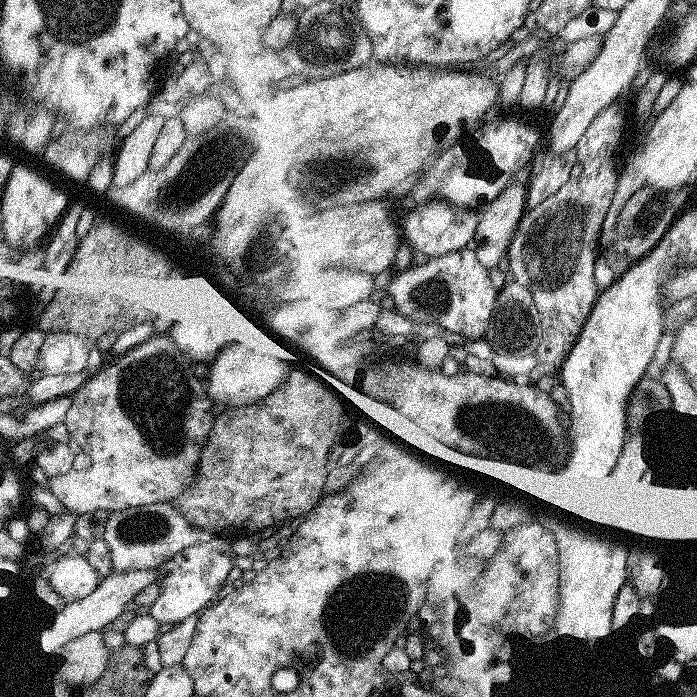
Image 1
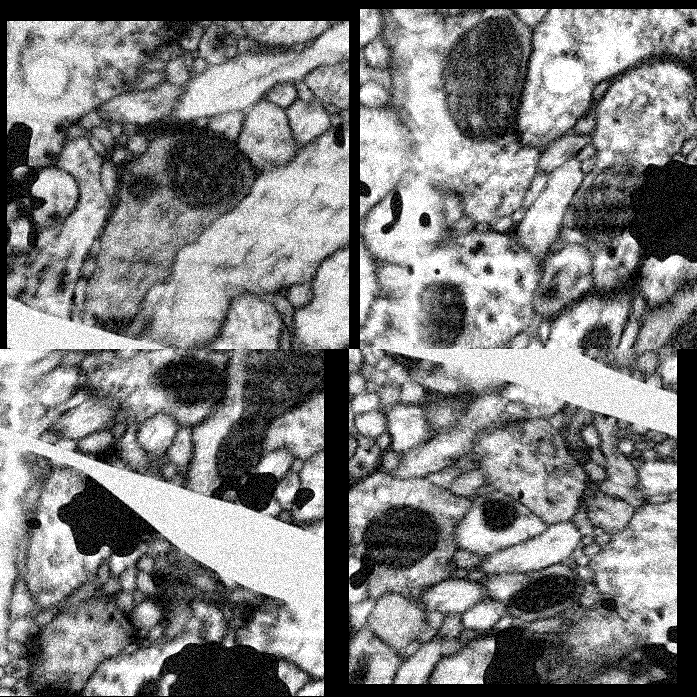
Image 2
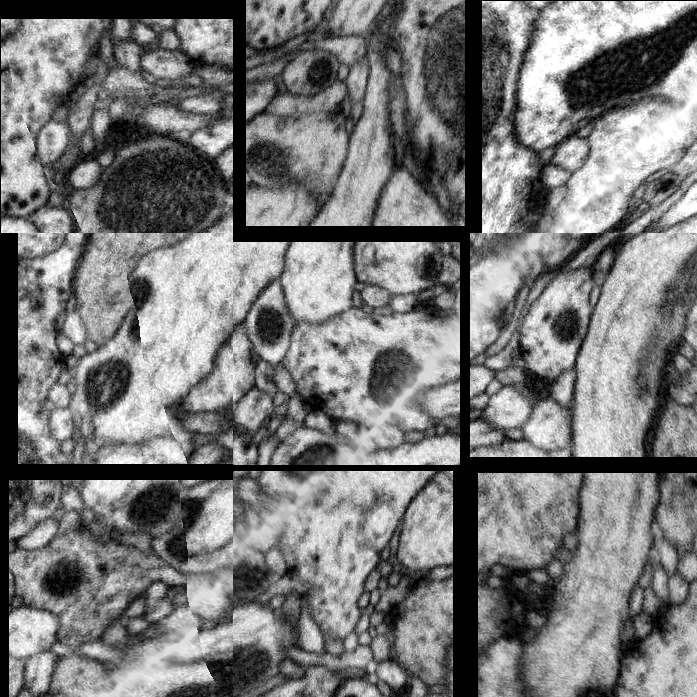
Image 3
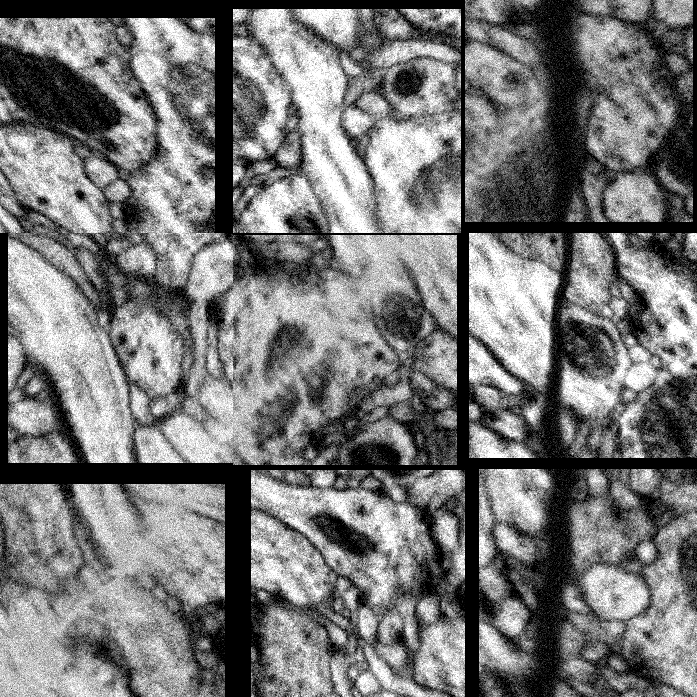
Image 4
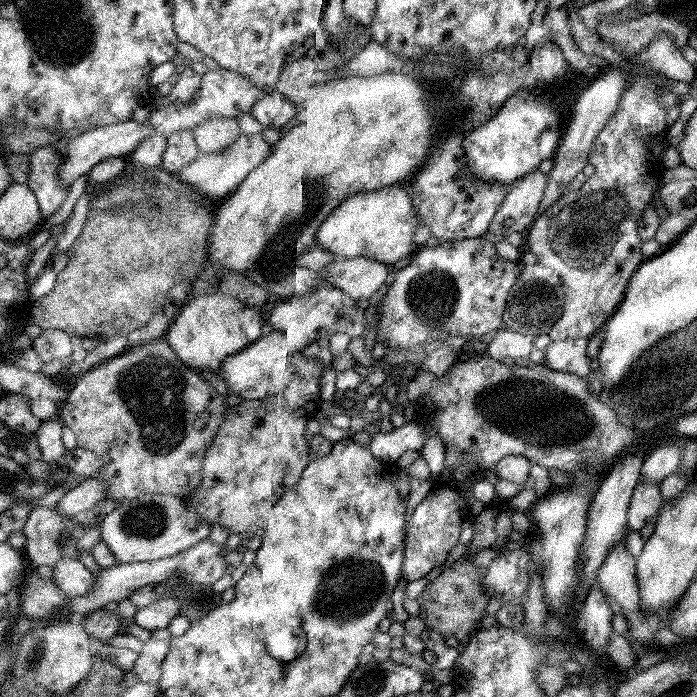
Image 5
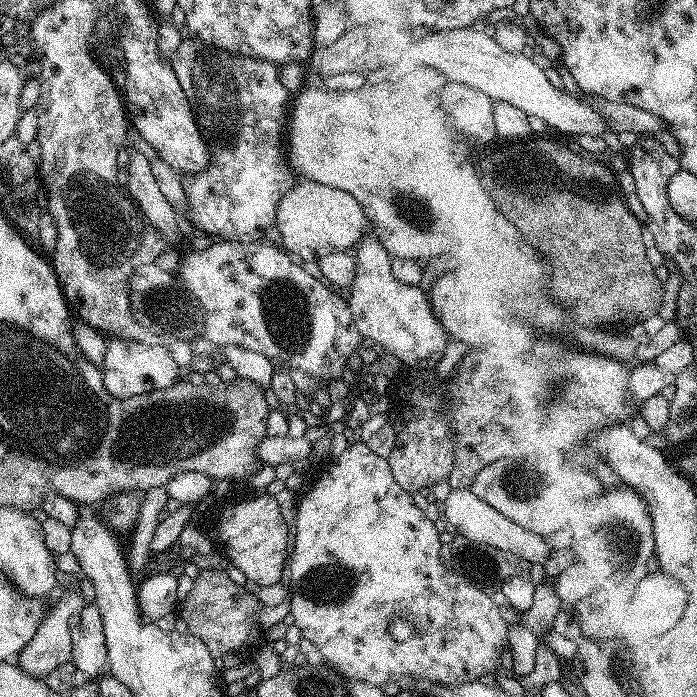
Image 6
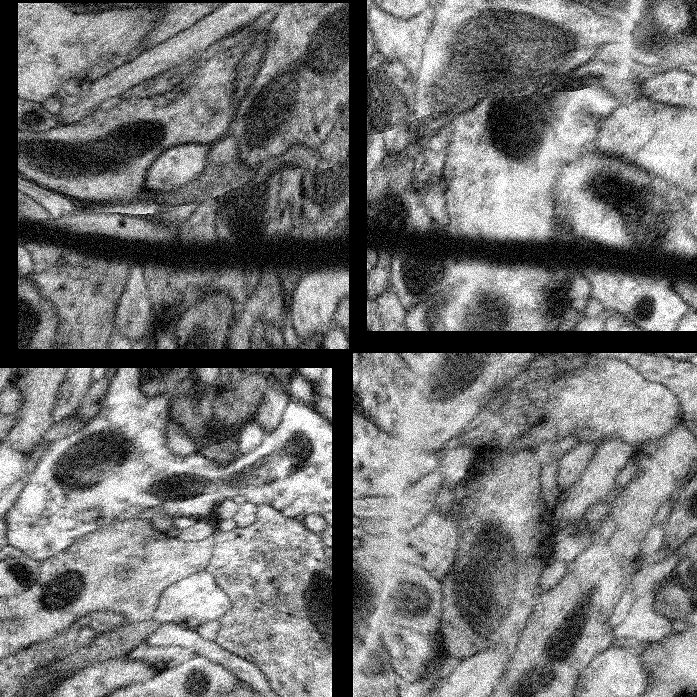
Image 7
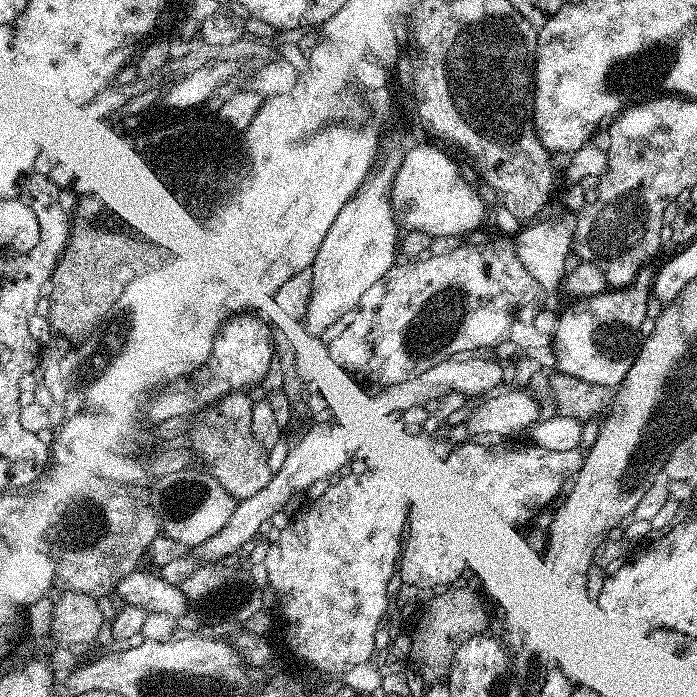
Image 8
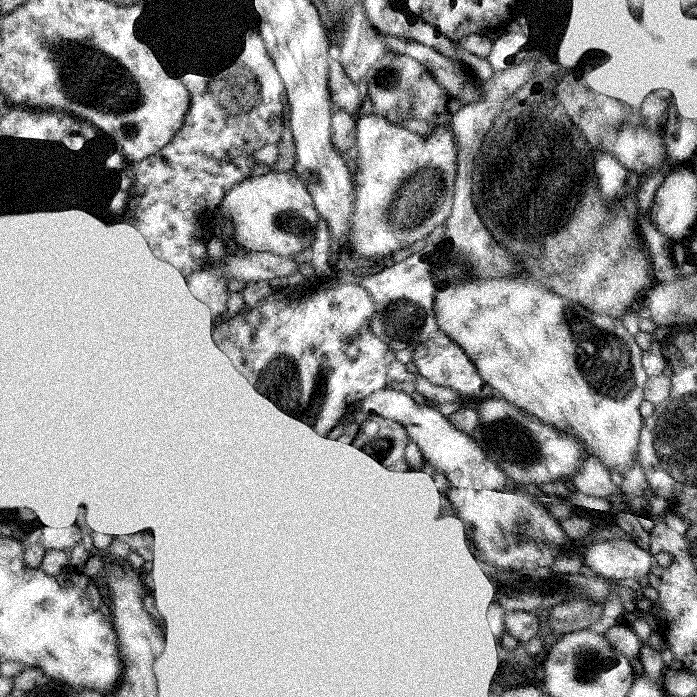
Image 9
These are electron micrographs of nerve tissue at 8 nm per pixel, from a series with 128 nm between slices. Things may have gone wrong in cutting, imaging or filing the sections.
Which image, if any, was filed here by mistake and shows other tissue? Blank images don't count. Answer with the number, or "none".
7

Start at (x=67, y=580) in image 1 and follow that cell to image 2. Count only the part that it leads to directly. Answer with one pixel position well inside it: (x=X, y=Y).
(x=456, y=596)

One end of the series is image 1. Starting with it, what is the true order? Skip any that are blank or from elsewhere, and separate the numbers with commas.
1, 5, 6, 2, 8, 3, 4, 9

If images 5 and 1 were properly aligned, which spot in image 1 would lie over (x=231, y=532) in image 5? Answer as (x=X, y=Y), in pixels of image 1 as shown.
(x=247, y=525)

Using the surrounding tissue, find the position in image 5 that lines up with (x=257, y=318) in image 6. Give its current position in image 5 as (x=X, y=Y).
(x=464, y=310)

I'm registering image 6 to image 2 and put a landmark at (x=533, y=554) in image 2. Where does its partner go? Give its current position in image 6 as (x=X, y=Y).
(x=479, y=522)

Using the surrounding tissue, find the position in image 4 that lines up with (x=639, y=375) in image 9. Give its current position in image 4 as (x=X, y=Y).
(x=623, y=358)

